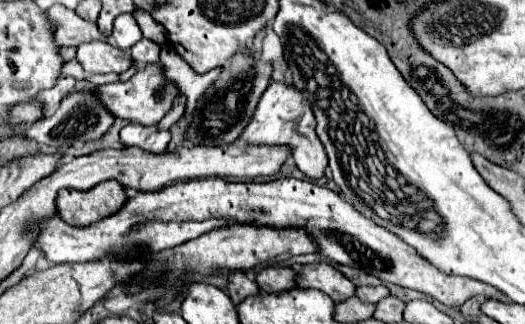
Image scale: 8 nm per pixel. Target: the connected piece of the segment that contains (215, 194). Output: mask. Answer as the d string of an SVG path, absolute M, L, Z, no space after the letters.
M203 178L177 182L157 192L137 192L137 196L127 200L119 212L83 228L63 222L57 214L39 222L37 236L33 238L31 246L53 264L91 262L109 252L121 256L135 256L137 250L161 252L163 248L179 246L231 222L255 222L275 228L301 226L315 240L323 256L339 264L365 270L401 288L423 292L445 306L461 306L473 296L509 302L505 294L489 284L437 270L429 260L419 256L415 248L359 214L329 188L295 178L277 178L271 182L227 182L223 178Z

